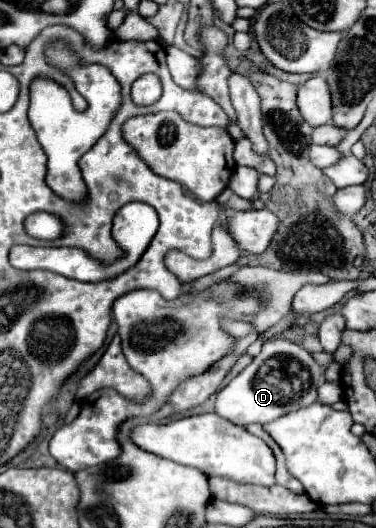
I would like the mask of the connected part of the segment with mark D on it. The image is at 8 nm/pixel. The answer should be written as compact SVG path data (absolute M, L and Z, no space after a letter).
M271 338L263 344L261 354L255 356L245 370L217 392L215 414L237 426L247 426L253 422L267 424L287 412L317 402L321 372L323 368L317 366L313 356L303 346L285 338Z

